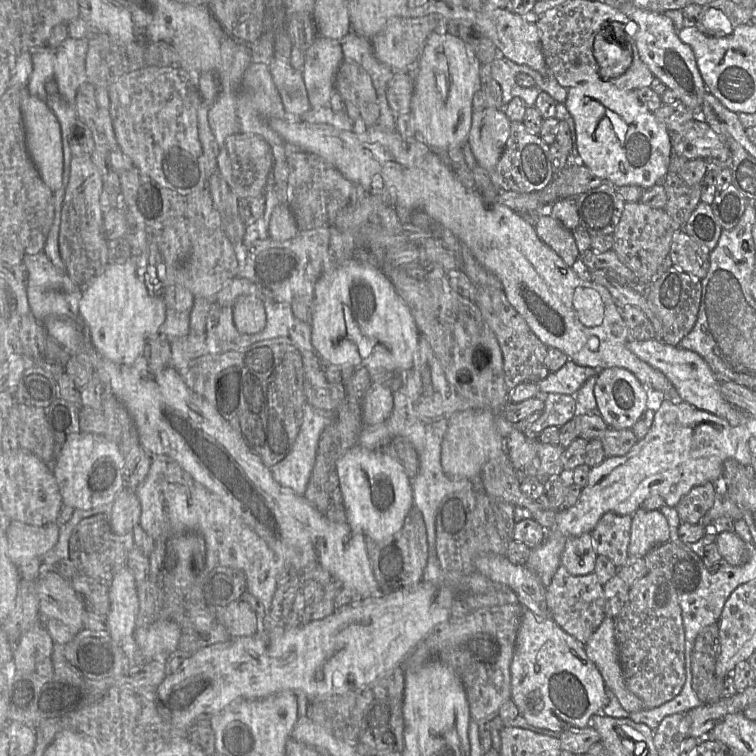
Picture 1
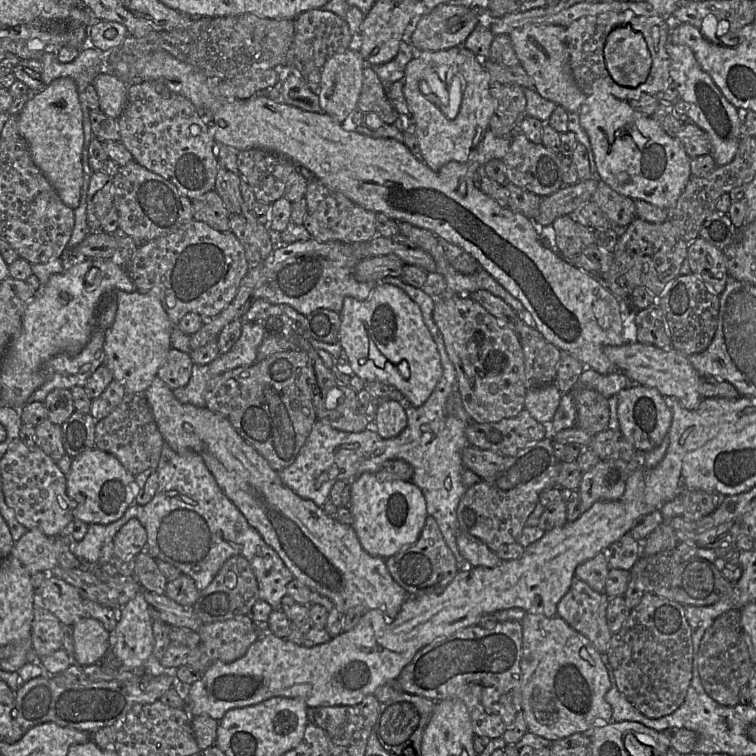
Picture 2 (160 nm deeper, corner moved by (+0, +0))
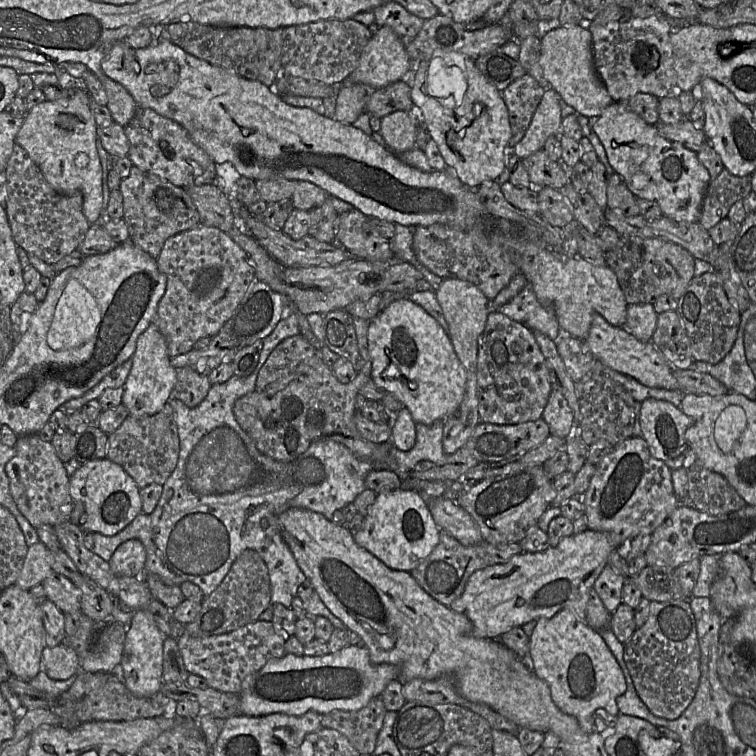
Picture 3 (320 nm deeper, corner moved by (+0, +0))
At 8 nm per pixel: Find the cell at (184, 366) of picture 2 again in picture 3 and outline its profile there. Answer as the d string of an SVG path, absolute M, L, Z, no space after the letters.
M191 367L177 370L177 381L173 397L182 401L189 408L195 408L206 398L212 384L207 376L201 375Z

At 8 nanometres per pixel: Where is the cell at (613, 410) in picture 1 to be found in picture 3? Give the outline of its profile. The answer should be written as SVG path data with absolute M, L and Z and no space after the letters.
M648 398L640 403L639 436L646 441L651 456L664 462L671 470L682 467L688 470L696 463L685 437L692 422L690 417L670 402Z

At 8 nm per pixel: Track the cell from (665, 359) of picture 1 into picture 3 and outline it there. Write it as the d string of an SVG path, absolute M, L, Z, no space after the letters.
M600 314L593 315L588 335L583 342L593 356L610 369L648 387L679 390L673 367L651 342L642 342L622 327L610 325Z

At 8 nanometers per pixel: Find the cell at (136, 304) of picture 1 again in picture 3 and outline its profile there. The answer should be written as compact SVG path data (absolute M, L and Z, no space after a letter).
M152 323L138 338L131 361L132 367L123 386L122 403L130 415L136 417L154 415L172 399L177 381L177 370L171 364L166 340L155 323Z

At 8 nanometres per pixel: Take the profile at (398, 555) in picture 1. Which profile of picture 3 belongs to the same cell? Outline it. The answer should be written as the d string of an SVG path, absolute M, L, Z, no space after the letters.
M440 529L439 542L432 552L410 572L418 585L439 603L449 605L464 592L469 577L477 570L503 564L513 556L522 553L519 543L493 545L485 541L465 546L449 533Z

